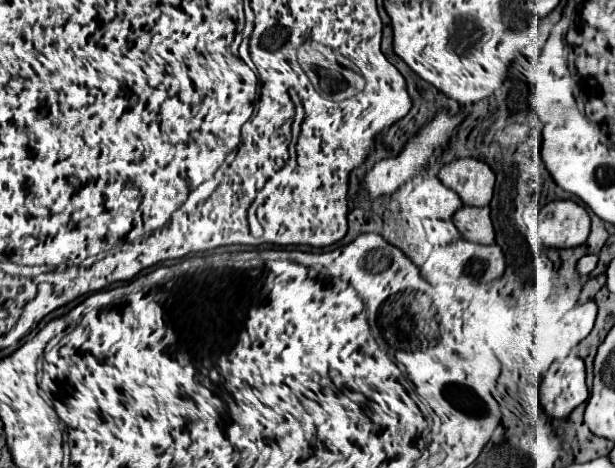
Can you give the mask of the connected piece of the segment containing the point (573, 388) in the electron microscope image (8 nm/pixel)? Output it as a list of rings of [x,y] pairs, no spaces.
[[[566,357],[562,361],[554,361],[550,369],[544,373],[542,383],[540,383],[540,404],[542,409],[556,419],[568,417],[574,407],[584,403],[588,399],[588,389],[586,389],[586,371],[584,371],[584,361],[580,357]]]

